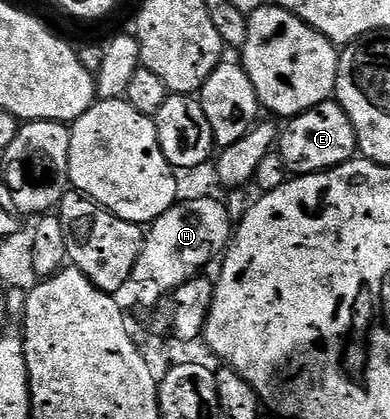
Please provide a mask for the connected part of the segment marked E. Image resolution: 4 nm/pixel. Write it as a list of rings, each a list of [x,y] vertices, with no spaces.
[[[336,99],[325,100],[318,108],[292,117],[286,124],[289,125],[279,132],[279,151],[290,173],[309,176],[313,172],[327,172],[358,155],[355,126],[351,126],[347,110]]]

